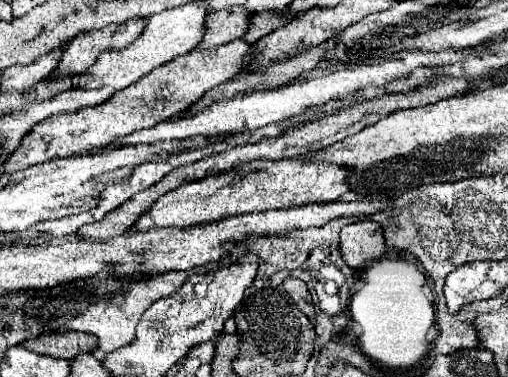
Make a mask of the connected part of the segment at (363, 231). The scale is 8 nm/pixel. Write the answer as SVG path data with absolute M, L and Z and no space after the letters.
M364 219L342 227L340 251L344 261L352 269L364 269L370 261L376 261L386 253L382 225L376 221Z

